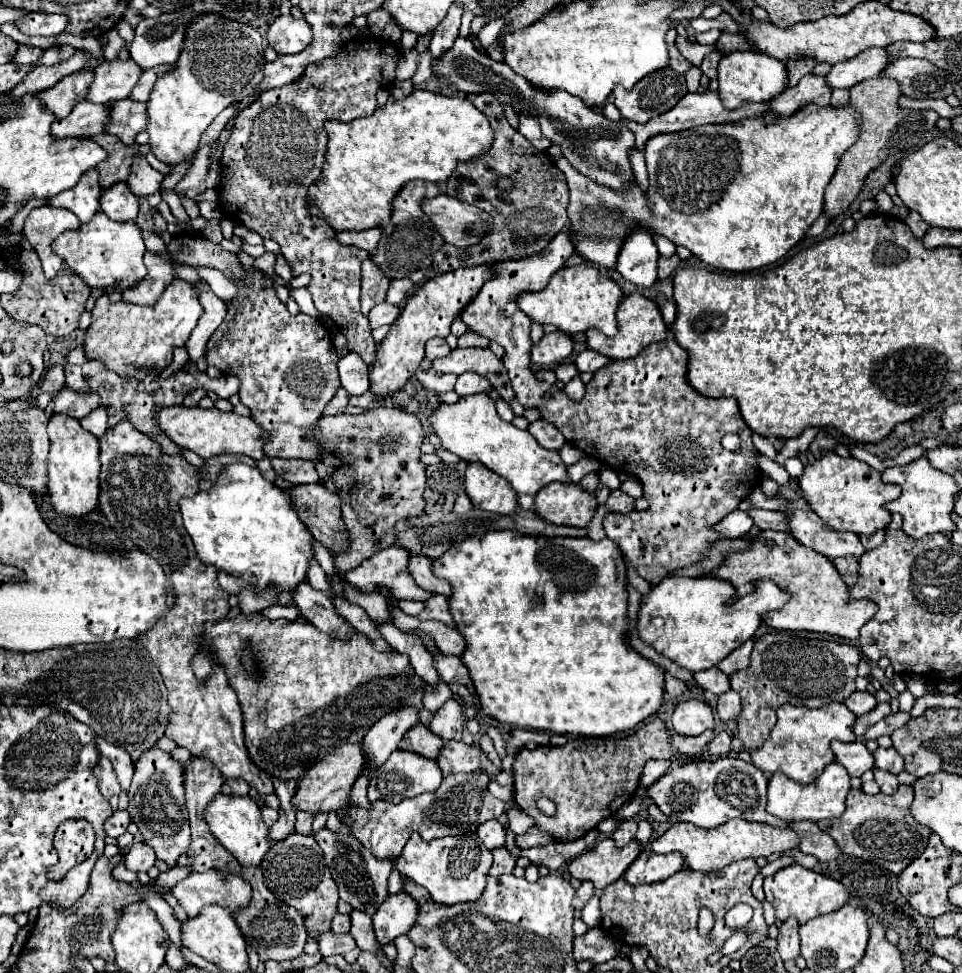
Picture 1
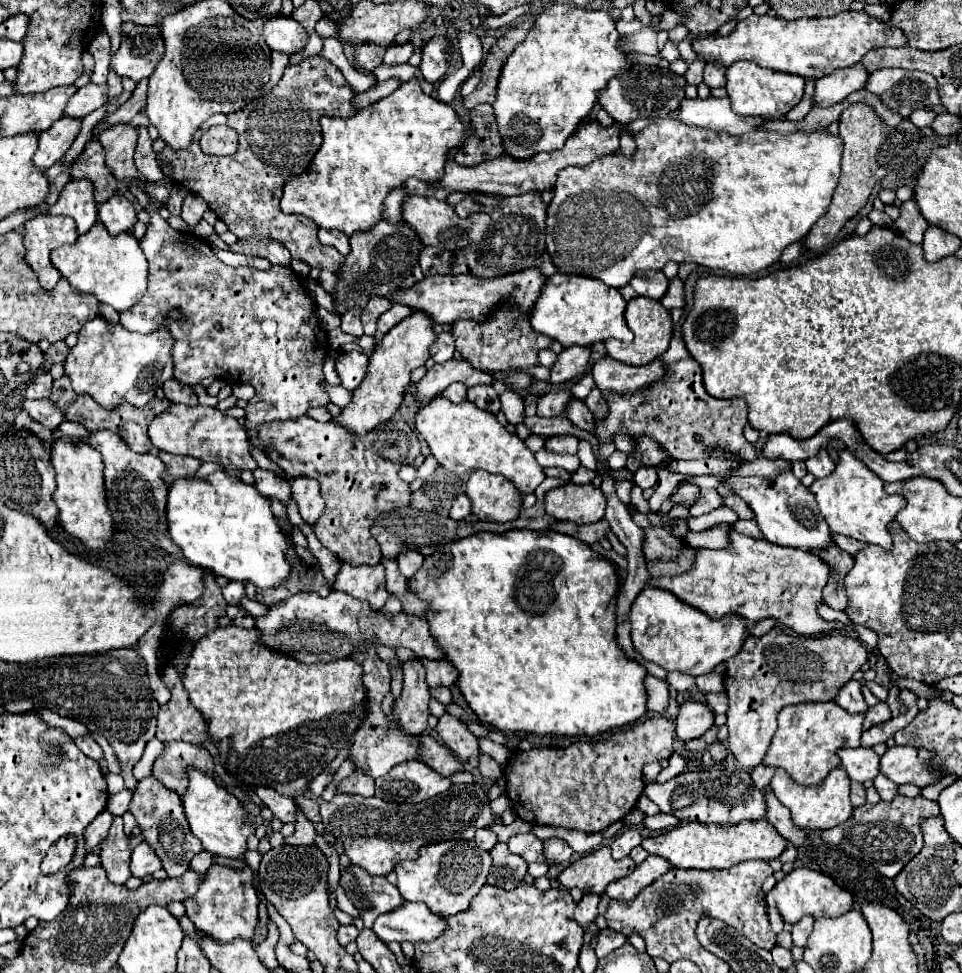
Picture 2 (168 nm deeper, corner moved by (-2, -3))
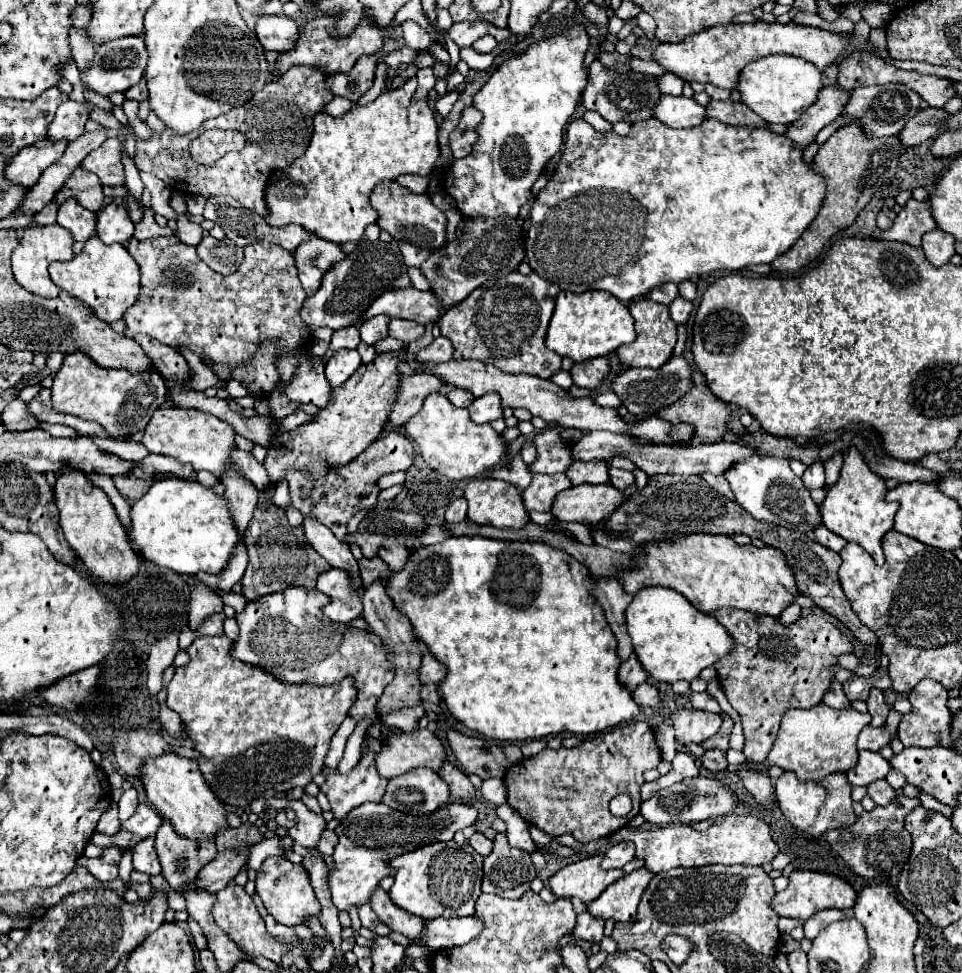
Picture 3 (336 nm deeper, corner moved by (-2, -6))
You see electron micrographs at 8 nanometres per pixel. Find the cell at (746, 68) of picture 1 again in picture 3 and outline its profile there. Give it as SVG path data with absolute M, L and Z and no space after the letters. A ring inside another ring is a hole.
M772 55L748 63L742 69L738 79L738 91L742 103L750 107L756 115L760 115L764 121L786 125L786 121L796 121L798 105L806 103L806 97L810 97L810 89L820 89L820 77L824 75L816 73L816 69L808 65L808 61L800 61L798 57Z

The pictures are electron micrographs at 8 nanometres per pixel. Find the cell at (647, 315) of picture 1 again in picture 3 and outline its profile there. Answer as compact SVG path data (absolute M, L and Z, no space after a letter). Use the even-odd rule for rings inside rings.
M636 299L630 303L632 317L636 321L636 341L630 345L622 345L616 349L620 363L628 367L660 367L664 361L672 357L676 345L676 323L670 317L670 311L662 303L654 303L652 299Z

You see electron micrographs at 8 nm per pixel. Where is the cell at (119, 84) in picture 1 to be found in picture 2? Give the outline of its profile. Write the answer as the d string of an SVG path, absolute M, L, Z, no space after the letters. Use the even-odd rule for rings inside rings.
M86 84L68 100L68 104L64 108L64 116L82 120L86 114L100 108L106 100L108 100L108 86L106 84L102 84L102 86Z

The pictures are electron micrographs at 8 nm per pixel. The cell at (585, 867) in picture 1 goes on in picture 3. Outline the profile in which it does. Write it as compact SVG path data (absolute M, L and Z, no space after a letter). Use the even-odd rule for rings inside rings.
M596 853L572 865L566 865L556 875L550 877L550 889L556 897L578 897L584 903L594 901L610 883L624 877L622 869L604 871L600 867L604 853Z

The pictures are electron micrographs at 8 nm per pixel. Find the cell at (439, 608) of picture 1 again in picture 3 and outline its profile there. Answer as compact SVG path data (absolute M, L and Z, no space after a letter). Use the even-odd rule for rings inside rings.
M376 557L376 559L360 559L358 565L360 565L360 577L362 577L364 587L368 587L368 583L374 583L378 579L384 585L388 585L388 577L392 575L392 569L380 557Z

